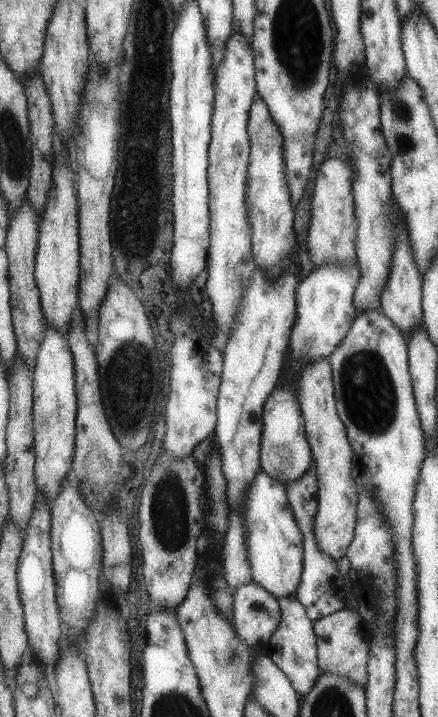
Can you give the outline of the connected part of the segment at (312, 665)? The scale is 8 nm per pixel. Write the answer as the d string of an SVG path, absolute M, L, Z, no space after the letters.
M293 596L277 599L280 608L280 619L277 628L271 633L267 641L269 658L291 683L300 695L304 695L320 675L320 668L316 657L316 636L312 629L312 622L307 618L305 609Z

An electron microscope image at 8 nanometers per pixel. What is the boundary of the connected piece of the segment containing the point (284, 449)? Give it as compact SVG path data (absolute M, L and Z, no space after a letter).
M285 377L276 383L263 403L262 427L260 434L259 470L275 479L284 488L300 479L311 466L311 451L304 433L304 418L294 392L294 386Z

